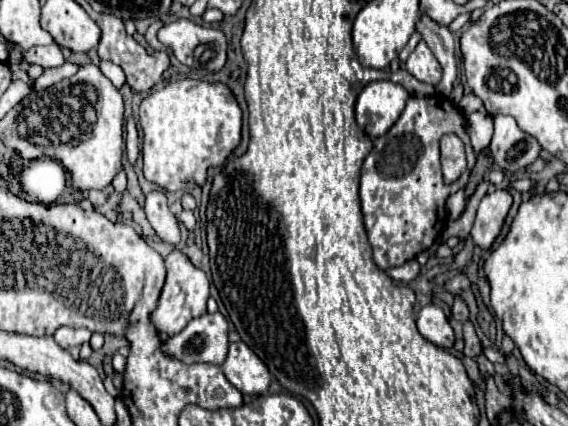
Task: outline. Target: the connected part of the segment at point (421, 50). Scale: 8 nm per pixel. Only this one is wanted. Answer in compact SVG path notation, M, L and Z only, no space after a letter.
M422 40L418 42L416 50L408 56L406 68L416 80L432 84L432 86L436 86L440 82L440 78L442 78L440 62L436 60L436 56L430 52L426 42L422 42Z

